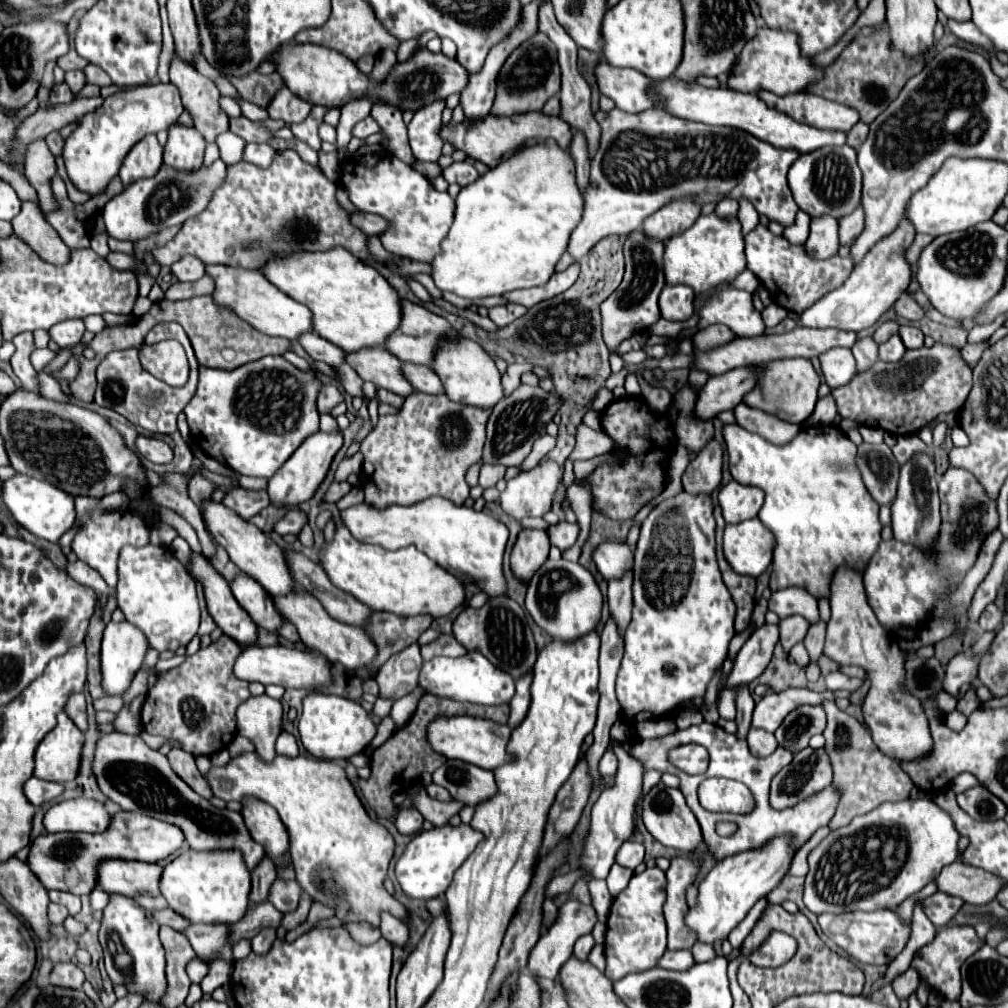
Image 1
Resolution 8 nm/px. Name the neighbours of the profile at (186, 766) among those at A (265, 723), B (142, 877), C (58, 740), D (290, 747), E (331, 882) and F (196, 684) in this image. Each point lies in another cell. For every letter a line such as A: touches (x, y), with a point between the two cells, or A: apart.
A: apart
B: apart
C: apart
D: apart
E: touches (209, 786)
F: touches (188, 752)

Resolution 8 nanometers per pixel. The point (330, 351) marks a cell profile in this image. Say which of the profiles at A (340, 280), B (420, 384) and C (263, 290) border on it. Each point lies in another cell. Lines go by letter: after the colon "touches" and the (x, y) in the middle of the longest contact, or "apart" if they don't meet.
A: touches (331, 342)
B: apart
C: touches (304, 333)

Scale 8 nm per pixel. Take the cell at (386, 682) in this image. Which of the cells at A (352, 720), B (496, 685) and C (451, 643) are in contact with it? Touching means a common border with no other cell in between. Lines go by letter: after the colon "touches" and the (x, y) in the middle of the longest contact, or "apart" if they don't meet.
A: apart
B: touches (419, 672)
C: touches (420, 653)

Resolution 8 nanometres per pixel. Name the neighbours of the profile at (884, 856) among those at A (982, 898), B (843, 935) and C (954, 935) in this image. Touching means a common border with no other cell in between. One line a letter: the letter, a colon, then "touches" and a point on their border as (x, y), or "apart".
A: touches (942, 868)
B: touches (856, 910)
C: apart

